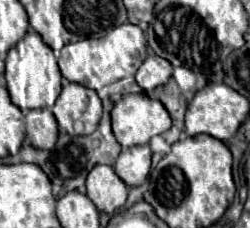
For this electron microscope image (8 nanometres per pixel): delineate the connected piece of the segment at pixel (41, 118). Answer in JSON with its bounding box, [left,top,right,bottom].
[26,109,58,149]

